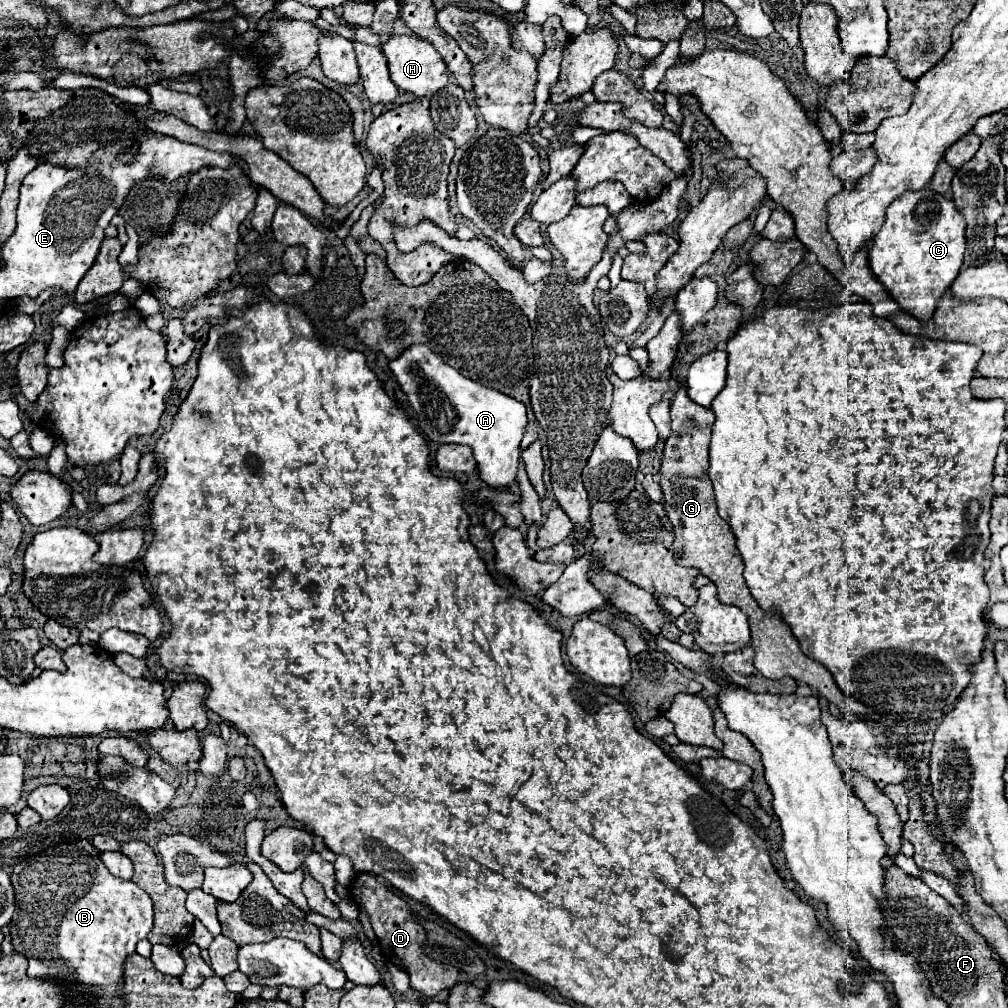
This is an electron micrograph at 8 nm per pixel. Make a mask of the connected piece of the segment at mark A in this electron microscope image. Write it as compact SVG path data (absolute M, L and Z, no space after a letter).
M408 346L390 364L402 392L412 406L422 434L436 444L464 444L474 452L478 476L492 488L508 488L516 478L520 440L526 428L526 406L518 400L480 386L442 362L426 346Z

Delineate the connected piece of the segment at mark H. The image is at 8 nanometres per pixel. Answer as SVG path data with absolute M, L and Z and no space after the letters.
M392 36L386 44L380 46L380 50L386 56L392 82L396 84L398 90L412 92L414 96L422 98L422 96L432 96L434 92L438 92L440 88L444 88L450 82L450 72L446 68L446 62L438 56L436 48L424 38Z

